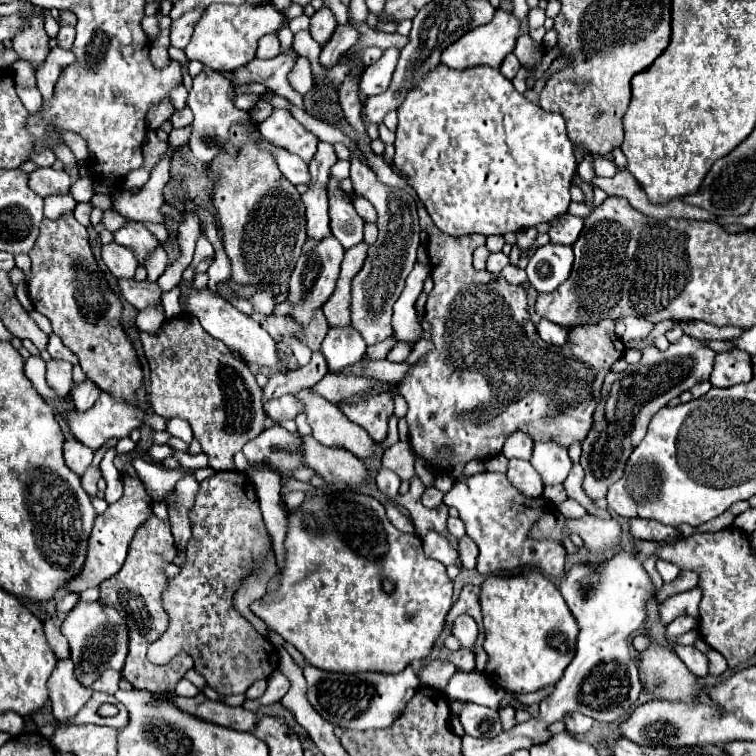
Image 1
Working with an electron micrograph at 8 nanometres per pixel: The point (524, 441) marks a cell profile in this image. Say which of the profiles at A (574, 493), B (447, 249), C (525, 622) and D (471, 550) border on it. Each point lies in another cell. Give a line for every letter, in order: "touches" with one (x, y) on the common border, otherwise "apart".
A: apart
B: touches (514, 432)
C: apart
D: apart

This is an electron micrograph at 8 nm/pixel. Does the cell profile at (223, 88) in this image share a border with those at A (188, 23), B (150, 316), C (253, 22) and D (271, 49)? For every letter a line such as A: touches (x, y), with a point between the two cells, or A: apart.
A: apart
B: apart
C: touches (212, 68)
D: apart

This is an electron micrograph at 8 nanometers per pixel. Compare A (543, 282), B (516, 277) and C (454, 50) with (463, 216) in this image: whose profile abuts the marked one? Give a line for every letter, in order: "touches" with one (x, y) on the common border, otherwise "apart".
A: apart
B: apart
C: touches (469, 67)

